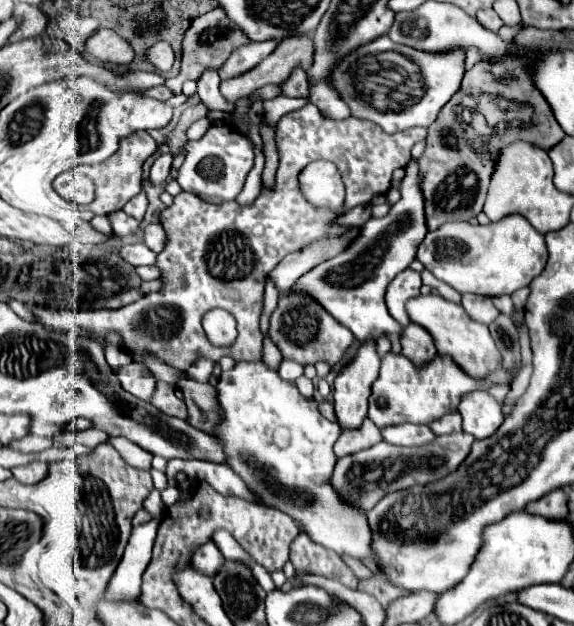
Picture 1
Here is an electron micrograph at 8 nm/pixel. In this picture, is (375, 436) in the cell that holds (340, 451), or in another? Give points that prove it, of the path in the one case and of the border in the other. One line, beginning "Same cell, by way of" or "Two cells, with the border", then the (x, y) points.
Same cell, by way of (358, 441)

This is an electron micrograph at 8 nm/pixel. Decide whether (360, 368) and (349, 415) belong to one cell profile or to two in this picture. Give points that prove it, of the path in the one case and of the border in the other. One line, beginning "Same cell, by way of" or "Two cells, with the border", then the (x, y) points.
Same cell, by way of (357, 393)

